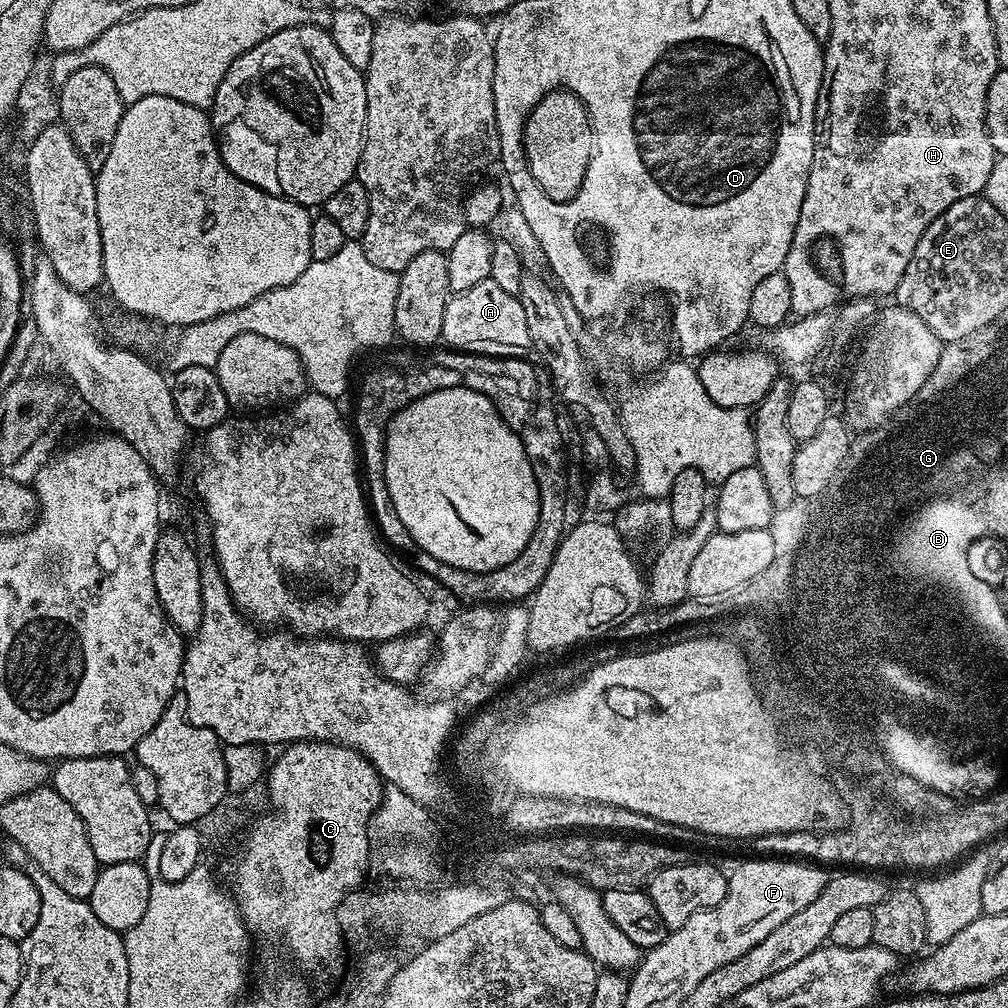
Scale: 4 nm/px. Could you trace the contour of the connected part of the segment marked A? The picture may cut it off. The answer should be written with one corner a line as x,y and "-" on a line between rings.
483,280
478,282
478,286
470,286
470,290
449,295
446,314
442,314
442,334
440,340
452,350
476,350
479,344
497,344
500,350
516,350
512,348
532,348
530,329
526,323
526,310
522,310
522,302
519,296
506,294
506,290
501,290
498,282
493,280

